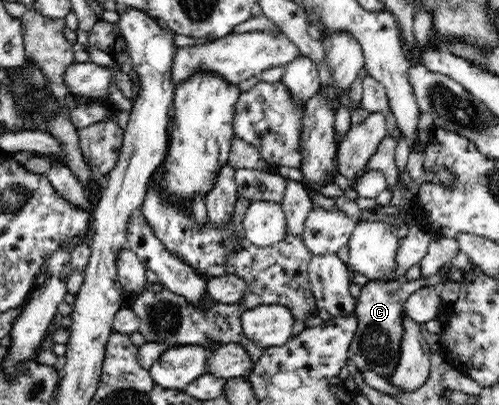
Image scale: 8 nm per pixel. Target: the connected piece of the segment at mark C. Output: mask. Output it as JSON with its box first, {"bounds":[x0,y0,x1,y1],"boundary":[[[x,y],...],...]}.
{"bounds":[348,265,482,379],"boundary":[[[450,265],[442,267],[435,275],[417,281],[369,280],[360,288],[360,297],[356,299],[356,316],[358,316],[358,331],[348,347],[348,359],[356,364],[361,371],[374,371],[378,375],[389,379],[391,373],[398,367],[399,357],[402,353],[402,337],[404,337],[404,303],[406,299],[422,287],[432,287],[438,290],[439,285],[448,281],[462,282],[465,272],[482,274],[478,266],[472,265],[468,270],[452,270]]]}

